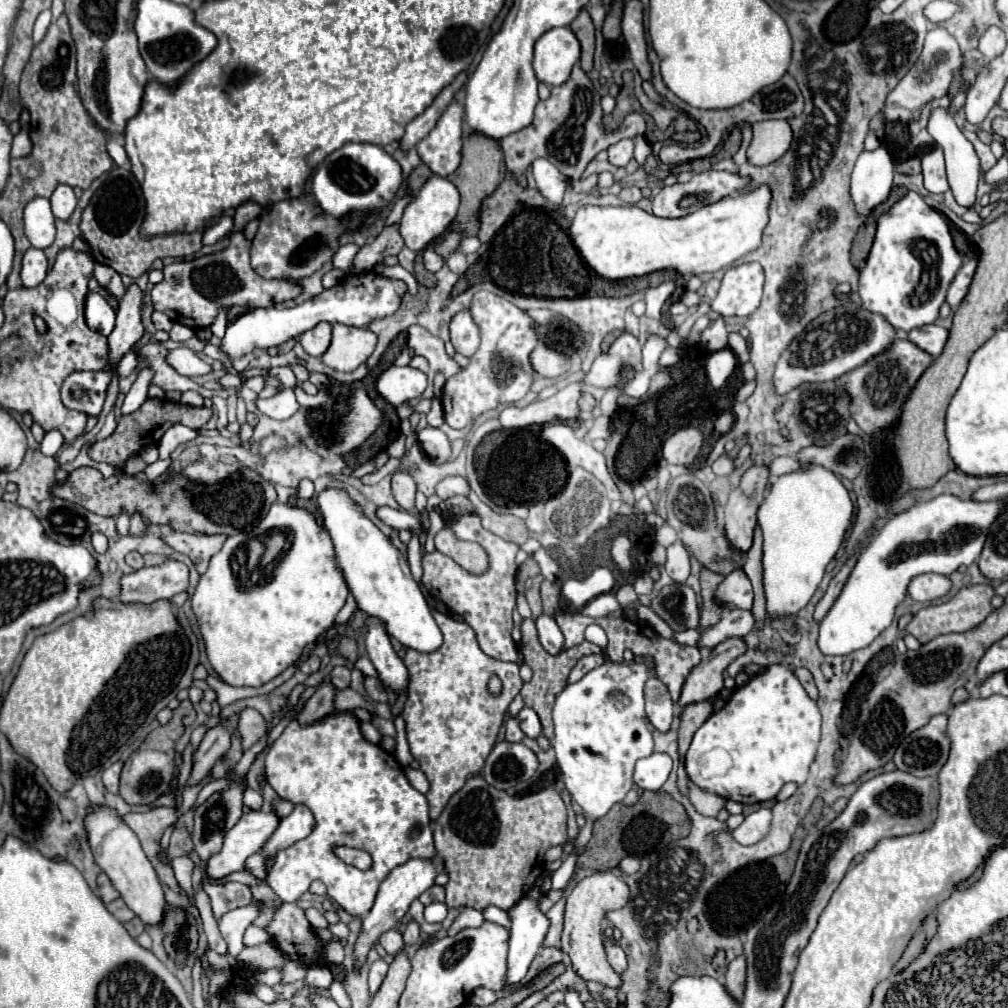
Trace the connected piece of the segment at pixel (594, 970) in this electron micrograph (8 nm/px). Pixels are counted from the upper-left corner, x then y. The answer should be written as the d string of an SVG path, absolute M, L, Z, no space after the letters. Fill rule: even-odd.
M614 870L596 872L582 882L576 884L576 888L566 898L566 916L564 916L564 932L562 932L562 950L570 956L574 970L584 980L598 980L600 984L608 988L616 988L620 984L620 976L614 972L614 968L606 960L604 950L604 936L602 936L602 920L608 910L618 910L628 902L628 884L624 884L624 878L614 874Z

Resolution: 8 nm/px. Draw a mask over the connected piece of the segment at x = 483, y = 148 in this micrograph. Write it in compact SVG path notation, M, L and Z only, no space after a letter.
M470 132L464 138L462 164L450 176L450 180L456 184L456 188L460 192L460 216L454 220L452 228L464 230L468 236L478 234L478 210L480 210L482 198L496 190L496 184L500 184L504 174L506 174L506 166L504 166L504 154L502 154L500 142L494 140L494 138L488 138L480 132Z

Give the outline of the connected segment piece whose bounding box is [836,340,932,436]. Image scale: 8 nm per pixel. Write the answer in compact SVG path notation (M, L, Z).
M896 340L896 344L892 344L892 348L888 348L884 356L876 356L860 368L838 378L836 384L840 384L852 396L852 418L856 420L860 430L872 436L880 432L884 424L892 424L892 420L900 416L900 404L904 404L908 392L912 390L912 384L916 384L928 364L932 364L932 356L928 356L908 340Z

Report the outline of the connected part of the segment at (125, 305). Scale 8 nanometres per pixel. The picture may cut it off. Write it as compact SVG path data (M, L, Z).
M132 284L124 300L120 300L120 308L116 312L116 326L110 332L110 362L118 364L118 360L132 348L134 342L142 338L144 326L140 320L140 308L142 308L142 292L136 284Z

